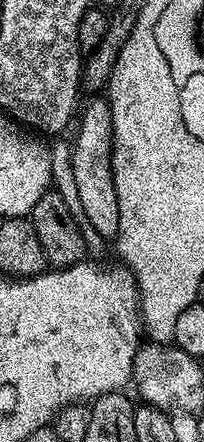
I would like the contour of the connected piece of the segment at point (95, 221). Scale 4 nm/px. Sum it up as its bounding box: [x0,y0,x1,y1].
[71,97,118,241]

